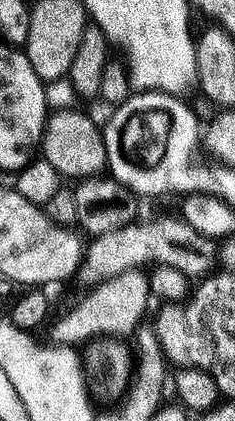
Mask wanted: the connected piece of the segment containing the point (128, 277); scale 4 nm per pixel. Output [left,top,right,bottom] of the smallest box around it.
[51,270,152,347]

